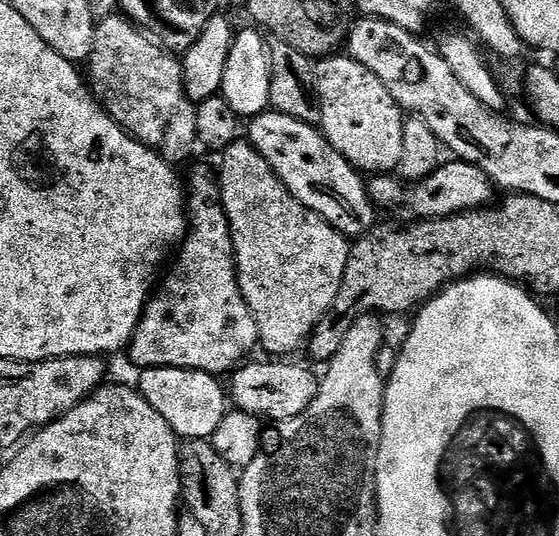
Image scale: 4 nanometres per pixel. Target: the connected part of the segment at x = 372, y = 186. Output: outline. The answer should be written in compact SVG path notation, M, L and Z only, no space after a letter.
M455 158L441 163L440 167L424 180L409 183L407 187L395 175L376 174L367 181L368 196L377 209L392 208L395 204L404 204L413 212L413 217L425 220L437 220L453 216L459 212L474 212L477 208L486 208L493 203L492 192L494 185L492 180L478 166L467 164L464 160Z

